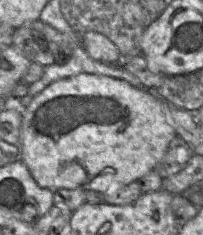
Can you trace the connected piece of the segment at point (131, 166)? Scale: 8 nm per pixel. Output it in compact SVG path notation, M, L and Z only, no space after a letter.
M78 74L56 80L40 92L21 113L20 159L25 163L36 183L40 187L52 191L56 189L79 189L83 191L91 190L101 194L113 194L155 170L164 157L171 140L176 136L172 127L169 104L164 99L150 94L146 89L137 89L125 81L101 75Z

